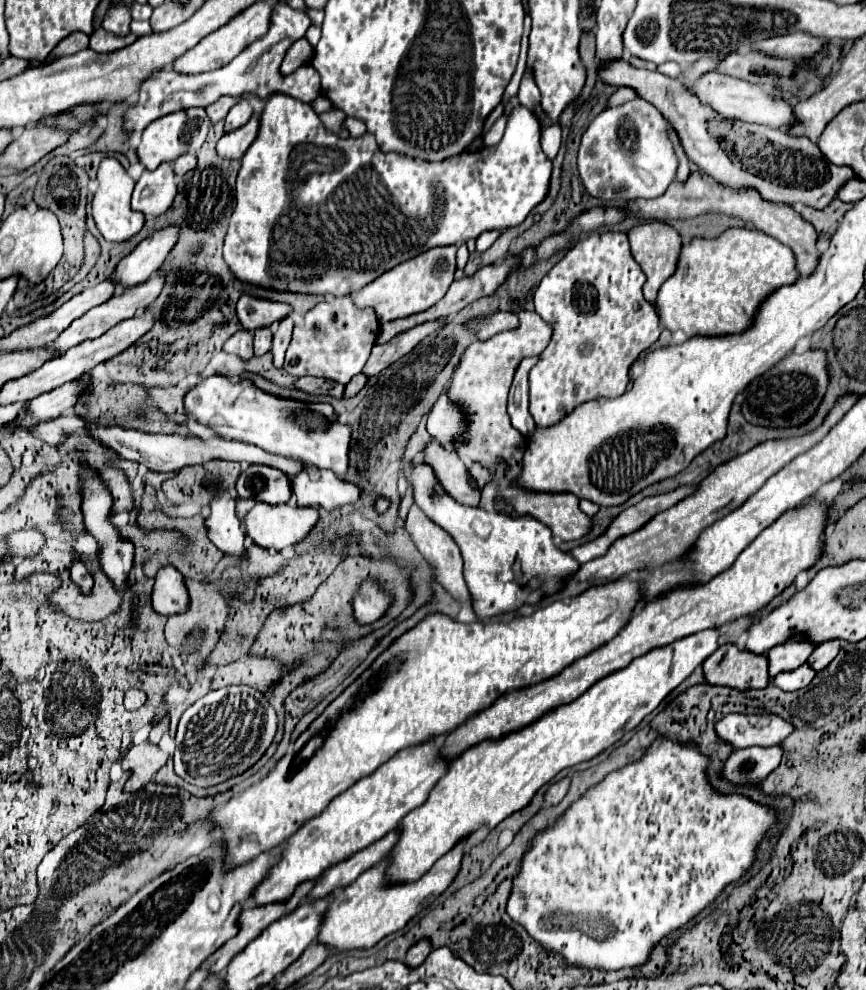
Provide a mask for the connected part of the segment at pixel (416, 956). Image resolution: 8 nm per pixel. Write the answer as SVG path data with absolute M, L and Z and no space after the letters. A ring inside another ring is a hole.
M420 939L416 945L412 945L412 947L408 949L404 963L410 965L410 967L418 967L418 965L426 959L426 955L430 953L430 949L432 949L430 939Z

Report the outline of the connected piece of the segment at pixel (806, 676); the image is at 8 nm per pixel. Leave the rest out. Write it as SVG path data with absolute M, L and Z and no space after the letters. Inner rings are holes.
M804 663L804 665L800 665L800 667L794 669L794 671L782 671L782 673L778 673L778 675L772 679L772 683L774 683L776 687L780 687L780 689L796 691L796 689L800 689L800 687L806 687L806 685L814 679L814 675L816 675L816 671L814 671L808 663Z

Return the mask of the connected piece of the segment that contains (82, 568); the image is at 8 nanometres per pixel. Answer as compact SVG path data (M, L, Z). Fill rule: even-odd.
M78 557L72 561L72 567L70 567L70 579L80 587L82 593L92 593L94 579L92 579L90 571L86 569L86 565L84 565Z

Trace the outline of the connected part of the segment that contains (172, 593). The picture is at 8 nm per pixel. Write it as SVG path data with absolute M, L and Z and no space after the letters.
M172 565L162 567L160 573L156 575L152 603L154 603L154 609L162 615L178 615L188 611L190 597L188 597L184 577Z

